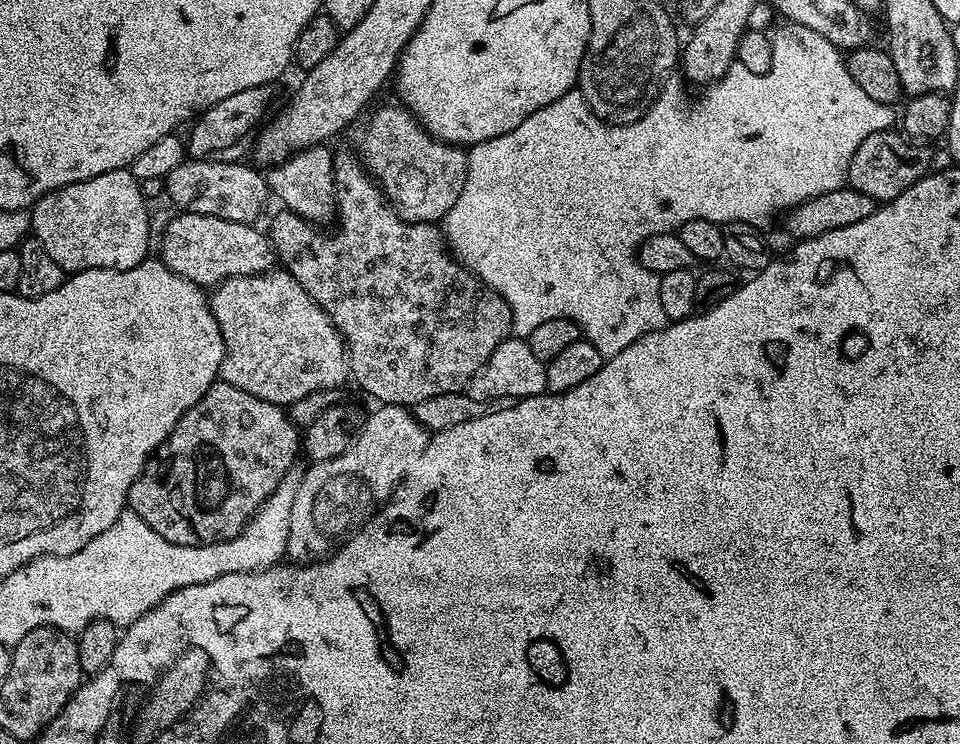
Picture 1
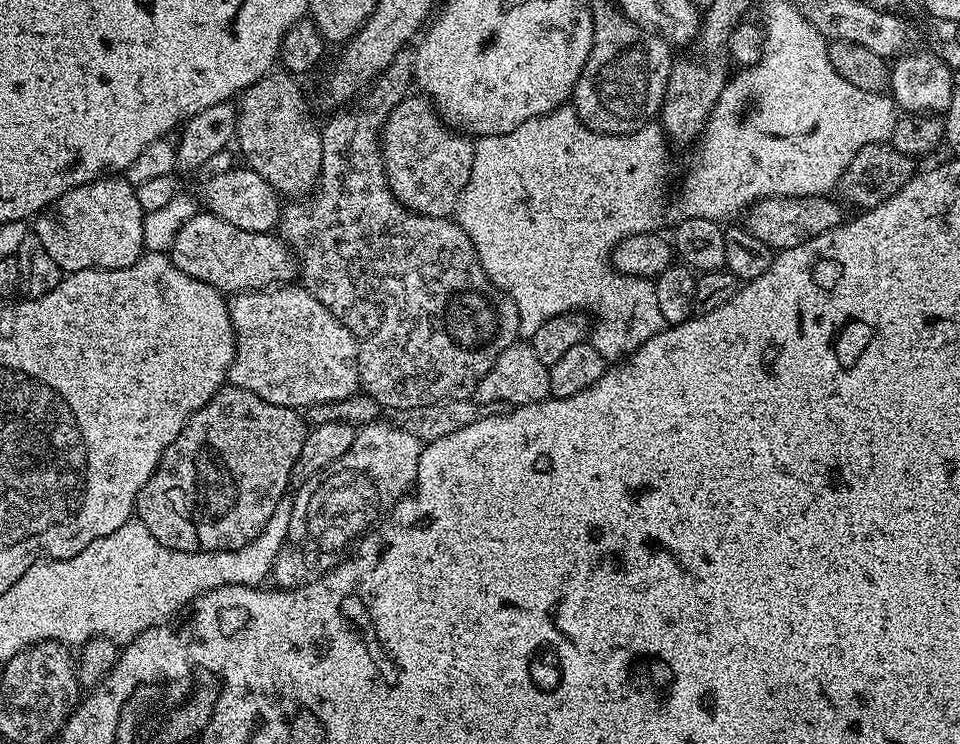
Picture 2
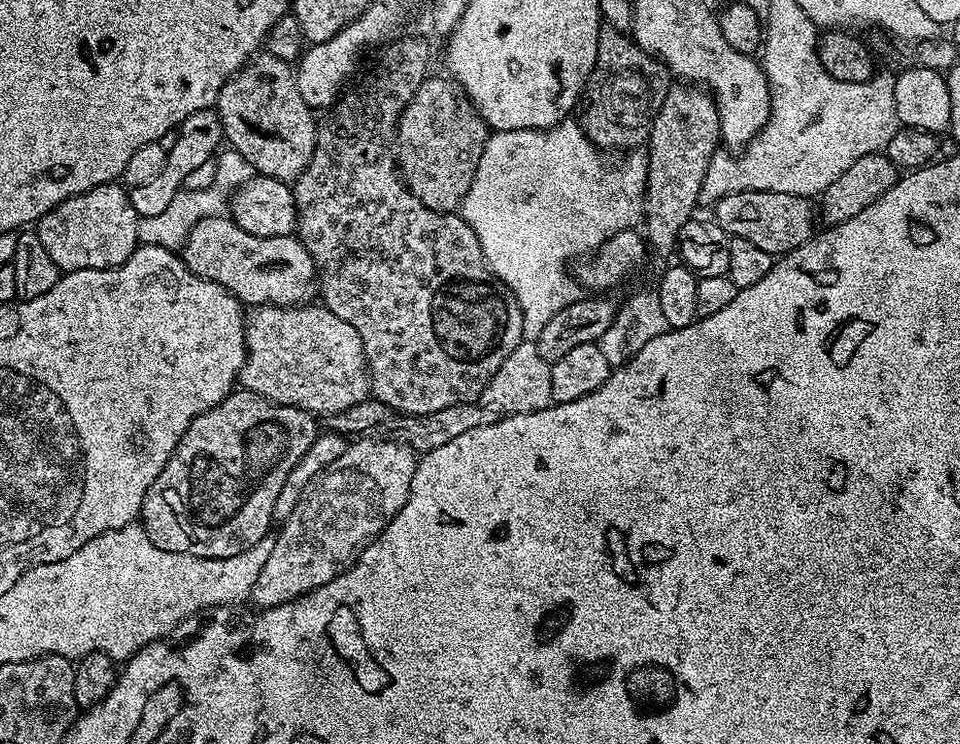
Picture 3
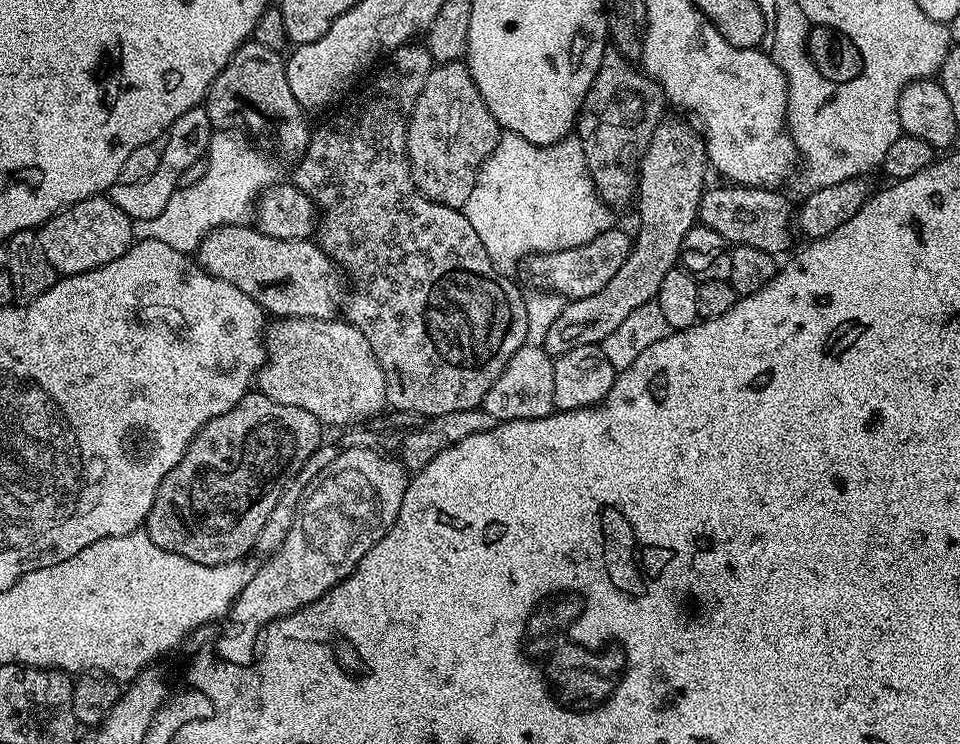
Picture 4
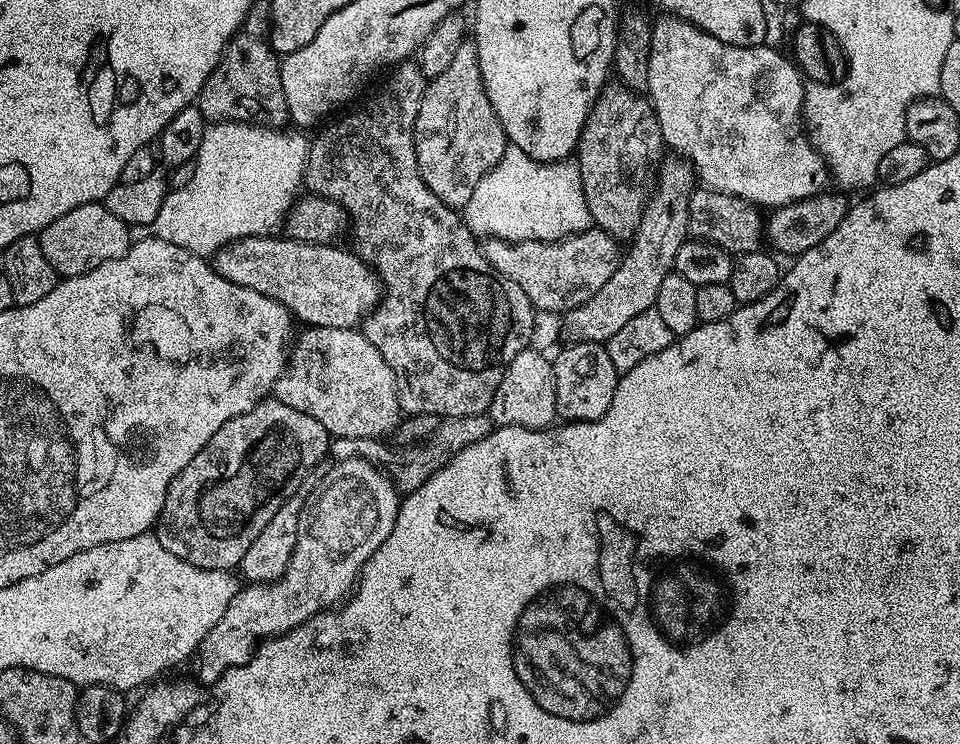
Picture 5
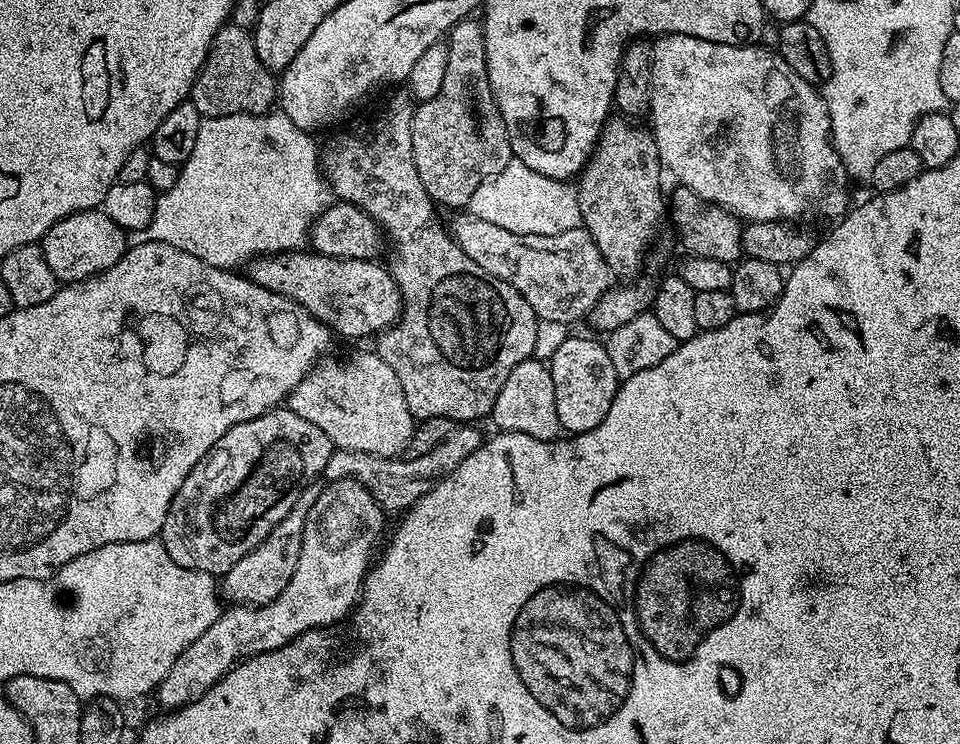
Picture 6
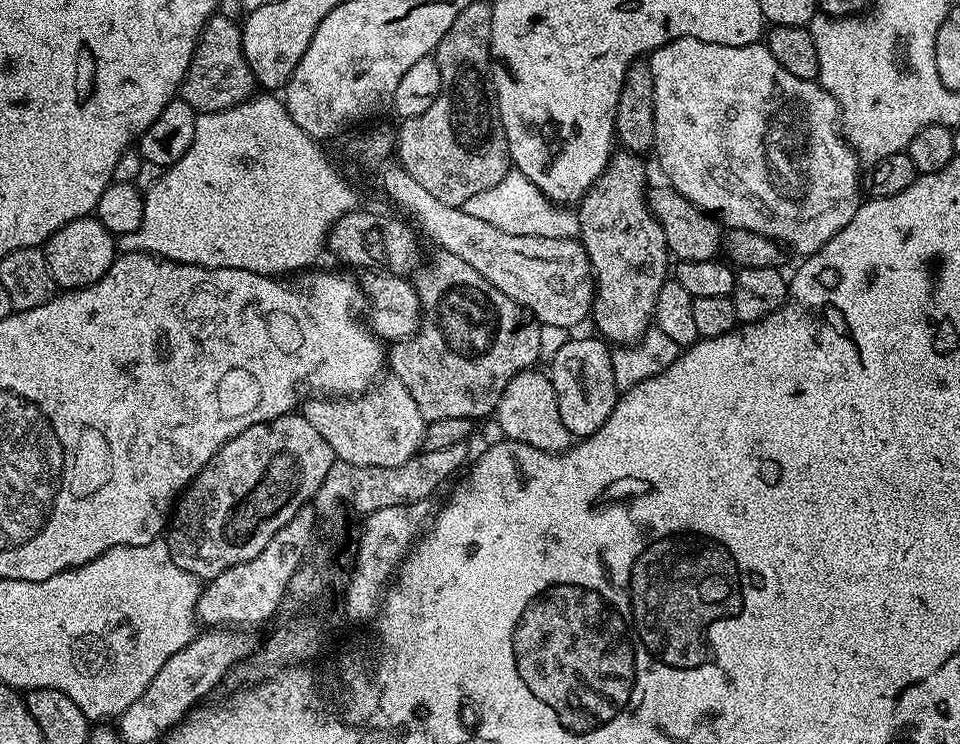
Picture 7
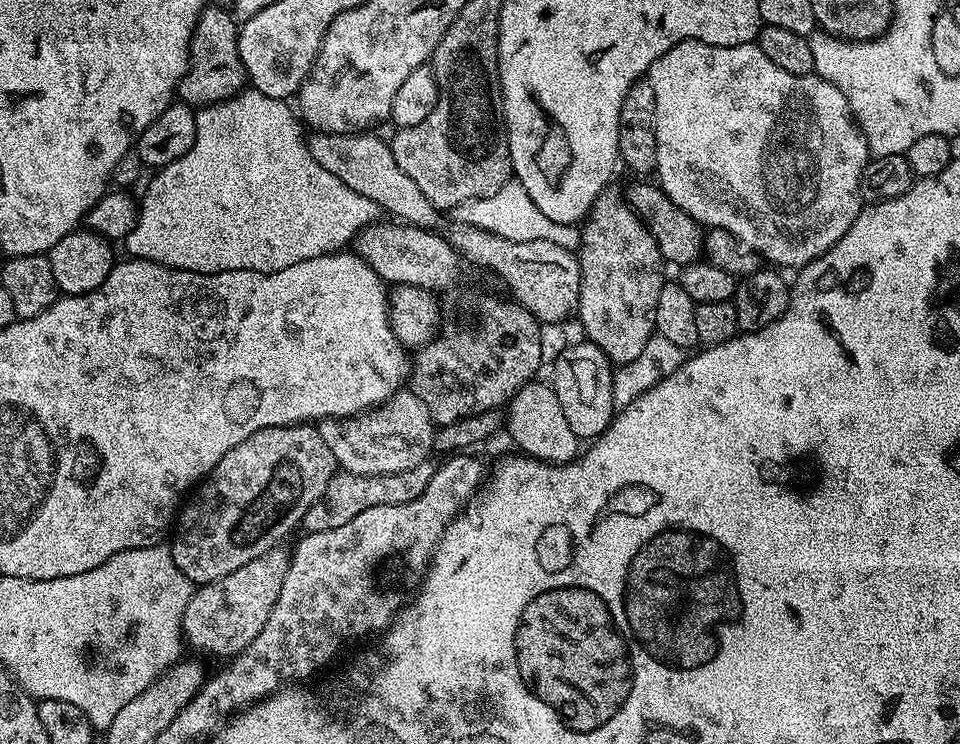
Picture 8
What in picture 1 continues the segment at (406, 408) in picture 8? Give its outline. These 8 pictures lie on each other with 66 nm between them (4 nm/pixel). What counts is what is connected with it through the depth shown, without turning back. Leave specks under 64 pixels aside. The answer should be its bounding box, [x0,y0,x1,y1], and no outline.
[210,270,349,406]

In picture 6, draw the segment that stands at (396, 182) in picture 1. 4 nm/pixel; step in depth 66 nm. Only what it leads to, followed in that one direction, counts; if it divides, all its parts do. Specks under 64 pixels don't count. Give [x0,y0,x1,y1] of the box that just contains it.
[412,18,514,210]

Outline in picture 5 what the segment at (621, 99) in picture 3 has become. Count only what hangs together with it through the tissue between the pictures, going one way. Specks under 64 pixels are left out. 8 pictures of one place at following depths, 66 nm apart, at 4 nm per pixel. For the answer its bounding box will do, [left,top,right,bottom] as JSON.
[578,82,666,242]

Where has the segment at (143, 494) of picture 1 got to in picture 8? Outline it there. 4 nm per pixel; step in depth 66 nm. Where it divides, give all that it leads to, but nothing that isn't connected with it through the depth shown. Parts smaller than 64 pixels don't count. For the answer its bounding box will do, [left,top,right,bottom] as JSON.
[170,423,338,586]

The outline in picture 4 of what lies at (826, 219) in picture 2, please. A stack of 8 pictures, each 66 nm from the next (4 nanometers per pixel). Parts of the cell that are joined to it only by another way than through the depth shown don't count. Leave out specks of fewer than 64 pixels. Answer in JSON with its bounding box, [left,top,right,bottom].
[698,186,794,254]

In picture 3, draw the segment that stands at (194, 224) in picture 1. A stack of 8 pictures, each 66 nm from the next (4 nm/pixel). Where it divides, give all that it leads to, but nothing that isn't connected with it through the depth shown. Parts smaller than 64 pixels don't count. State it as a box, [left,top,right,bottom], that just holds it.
[182,215,318,306]

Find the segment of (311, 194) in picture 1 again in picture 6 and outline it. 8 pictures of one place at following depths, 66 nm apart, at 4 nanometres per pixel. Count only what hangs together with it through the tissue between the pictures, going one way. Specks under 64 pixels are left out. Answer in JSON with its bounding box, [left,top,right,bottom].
[190,22,278,117]

